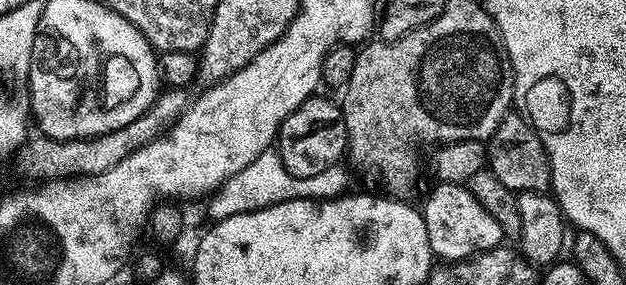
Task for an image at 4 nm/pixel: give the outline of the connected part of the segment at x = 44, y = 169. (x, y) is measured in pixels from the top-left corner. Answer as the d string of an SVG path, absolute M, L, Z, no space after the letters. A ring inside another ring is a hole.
M182 90L166 91L155 99L154 105L140 118L128 122L128 126L120 126L120 130L112 130L103 136L92 136L89 140L54 140L51 136L38 134L27 139L20 153L23 170L32 179L38 180L34 182L93 178L104 174L106 170L112 170L114 166L124 162L124 158L128 158L130 154L140 150L144 145L157 140L186 111L188 99L186 100L185 95L187 93Z

